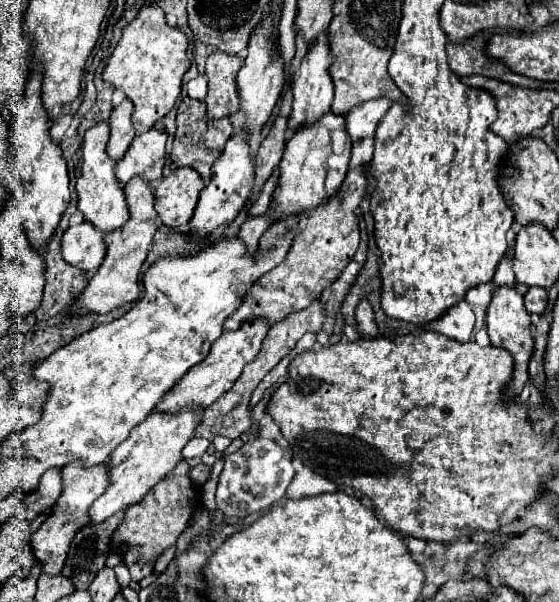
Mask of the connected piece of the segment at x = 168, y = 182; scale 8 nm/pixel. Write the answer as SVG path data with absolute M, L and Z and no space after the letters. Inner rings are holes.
M179 167L169 177L163 177L155 189L155 211L159 213L163 225L187 225L203 187L203 179L189 167Z

